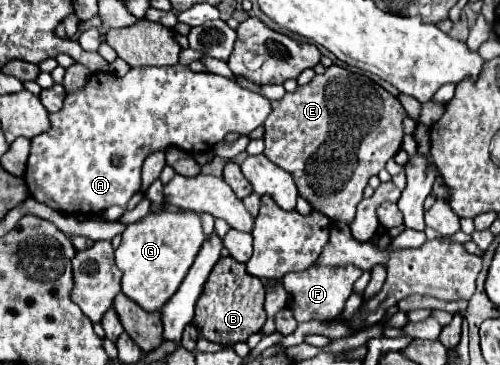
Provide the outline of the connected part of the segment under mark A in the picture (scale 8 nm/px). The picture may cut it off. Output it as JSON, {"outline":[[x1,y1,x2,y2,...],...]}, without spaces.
{"outline":[[142,66,126,76,96,72,84,90,66,96,60,112,50,114,50,130,32,140,24,180,32,198,66,214,102,214,110,206,126,208,132,194,140,188,140,168,150,152,180,146,188,152,212,150,228,132,250,134,266,122,272,104,258,92,242,88,234,80,212,74,192,72,188,66]]}

